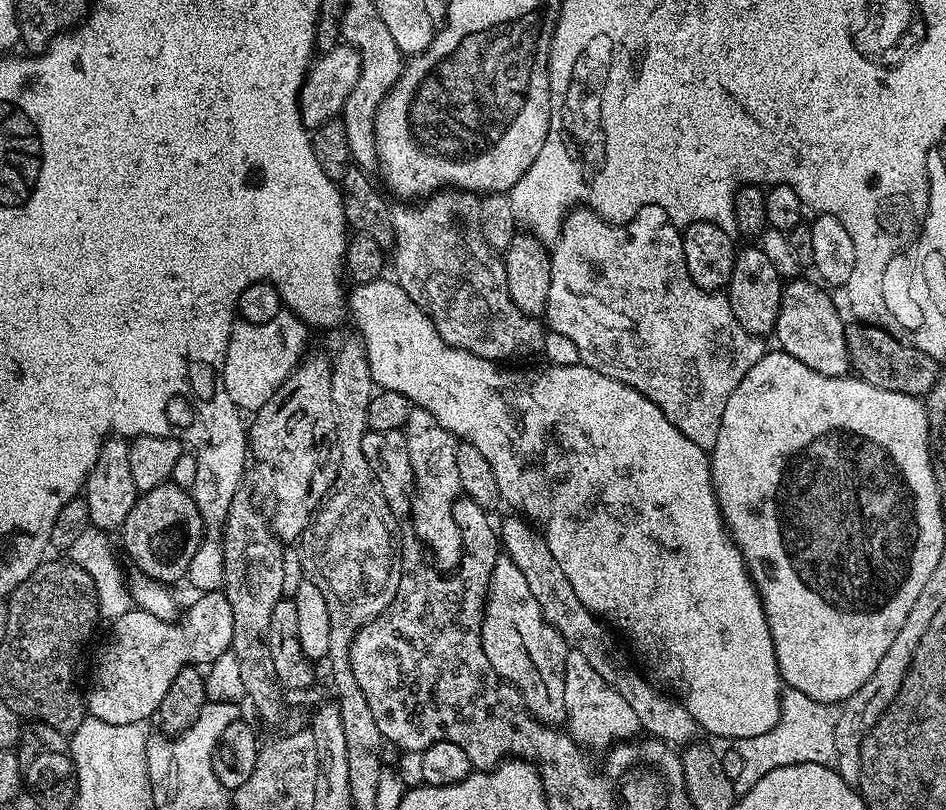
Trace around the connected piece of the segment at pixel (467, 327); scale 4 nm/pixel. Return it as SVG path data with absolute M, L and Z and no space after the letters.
M441 190L419 202L400 202L392 208L392 221L394 222L394 253L396 252L396 273L394 279L397 284L414 298L414 302L419 308L428 315L434 322L438 334L450 346L466 350L475 356L481 356L487 360L497 362L516 362L519 356L532 356L543 353L545 325L537 317L524 316L518 306L514 306L514 298L510 298L510 290L506 286L506 270L504 269L503 259L489 247L486 238L482 234L482 214L480 213L481 197L474 192L462 192L459 190Z

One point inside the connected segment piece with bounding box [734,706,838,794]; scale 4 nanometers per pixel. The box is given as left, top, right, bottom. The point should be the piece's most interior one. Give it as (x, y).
(795, 739)

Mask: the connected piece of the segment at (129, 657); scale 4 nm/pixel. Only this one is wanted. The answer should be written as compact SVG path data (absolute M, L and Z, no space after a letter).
M223 591L218 592L201 592L195 597L197 600L183 609L182 615L178 622L171 620L159 620L153 614L148 614L146 611L138 608L129 608L126 614L122 614L111 625L112 637L108 640L108 645L100 652L100 657L96 660L96 669L92 672L92 685L89 686L88 692L86 688L86 712L88 716L98 718L102 722L110 722L111 724L118 724L126 726L127 724L144 724L144 708L152 708L152 710L159 710L162 706L162 690L170 686L170 682L174 682L175 676L178 675L178 670L189 666L208 666L213 660L217 660L222 654L226 654L232 647L232 639L234 638L234 613L230 610L230 602L226 599Z

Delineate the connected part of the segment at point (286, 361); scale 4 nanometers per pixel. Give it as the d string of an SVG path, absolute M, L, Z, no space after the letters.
M281 310L278 318L261 324L236 322L224 355L224 385L226 394L244 414L255 414L286 382L286 378L305 359L304 347L308 344L308 332L303 320L290 311Z

